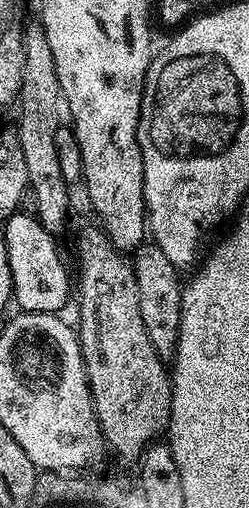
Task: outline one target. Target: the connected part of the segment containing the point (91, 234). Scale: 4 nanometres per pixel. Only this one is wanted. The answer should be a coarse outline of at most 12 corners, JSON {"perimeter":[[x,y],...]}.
{"perimeter":[[76,233],[78,334],[105,446],[165,432],[172,378],[125,254]]}

